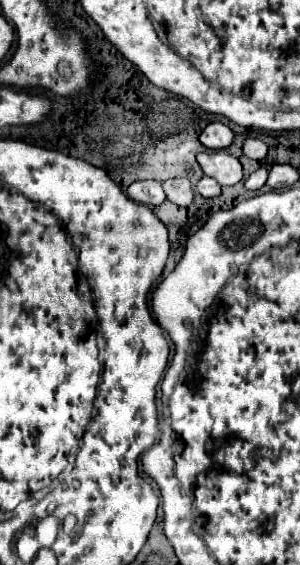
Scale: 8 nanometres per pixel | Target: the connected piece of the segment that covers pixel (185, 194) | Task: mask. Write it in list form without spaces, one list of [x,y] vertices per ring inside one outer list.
[[[189,178],[165,180],[163,190],[167,194],[167,200],[171,200],[177,206],[191,206],[193,204],[193,190],[189,184]]]

